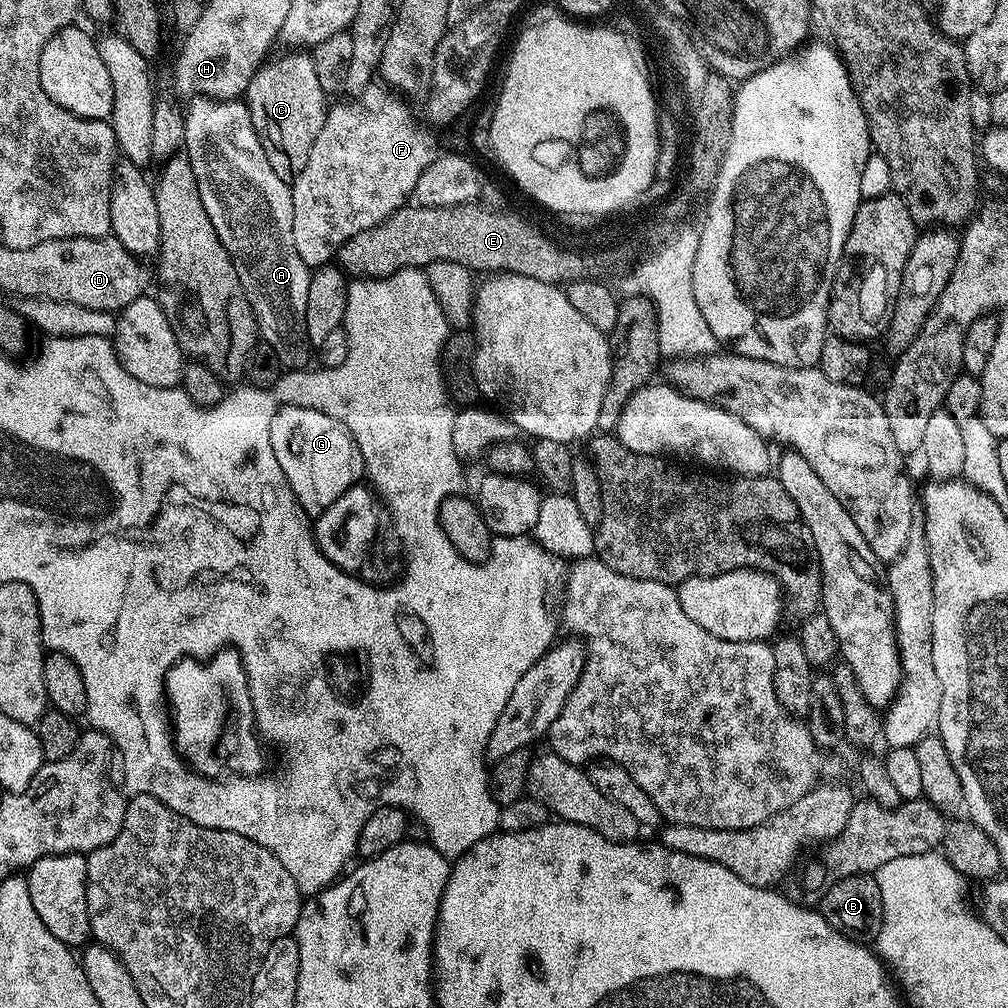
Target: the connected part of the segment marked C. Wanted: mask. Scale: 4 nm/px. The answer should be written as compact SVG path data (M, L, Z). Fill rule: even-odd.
M292 50L281 60L261 64L254 74L246 93L246 103L250 110L250 118L254 122L254 130L260 136L262 146L266 150L266 158L270 158L270 166L274 166L274 174L289 182L296 179L302 166L308 164L310 150L314 146L314 138L318 138L318 130L322 130L326 115L326 94L318 83L318 74L314 71L311 55L304 50Z

